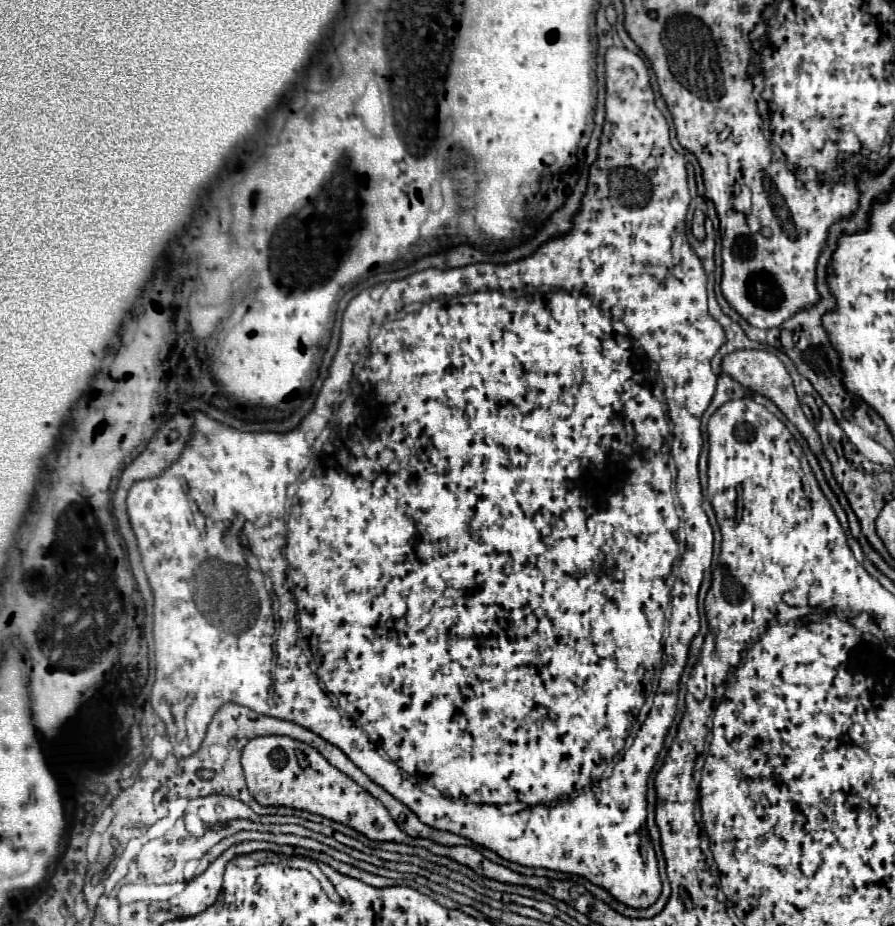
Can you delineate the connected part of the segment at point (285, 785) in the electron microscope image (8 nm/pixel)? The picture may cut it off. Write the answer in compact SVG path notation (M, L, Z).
M257 736L249 740L241 754L241 764L247 776L247 788L253 794L253 798L261 806L289 806L307 810L311 814L319 814L323 818L335 820L339 824L345 824L349 828L355 828L357 832L365 834L371 840L387 840L387 842L401 842L409 846L421 846L427 848L433 854L449 856L459 864L469 866L475 874L493 878L505 884L525 884L533 886L531 876L521 876L505 866L493 864L491 860L483 858L477 850L467 846L441 846L437 842L425 840L425 838L409 838L399 826L393 822L385 806L373 798L369 792L365 792L357 782L353 782L349 776L345 776L341 770L331 766L315 748L293 740L289 736Z

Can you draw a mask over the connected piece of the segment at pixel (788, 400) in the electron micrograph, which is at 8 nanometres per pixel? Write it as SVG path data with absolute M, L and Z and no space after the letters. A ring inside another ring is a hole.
M737 350L737 352L731 352L731 354L727 354L723 358L721 368L733 380L741 382L745 388L749 388L749 390L753 390L757 394L763 394L769 400L773 400L777 404L777 408L789 418L789 422L793 422L797 426L797 430L805 436L805 440L809 442L809 448L813 450L813 454L817 456L817 460L821 464L821 440L819 440L819 434L817 434L815 426L805 418L805 414L803 414L801 406L799 406L795 388L793 388L793 380L789 376L789 372L785 370L783 362L773 352L767 352L767 350Z

